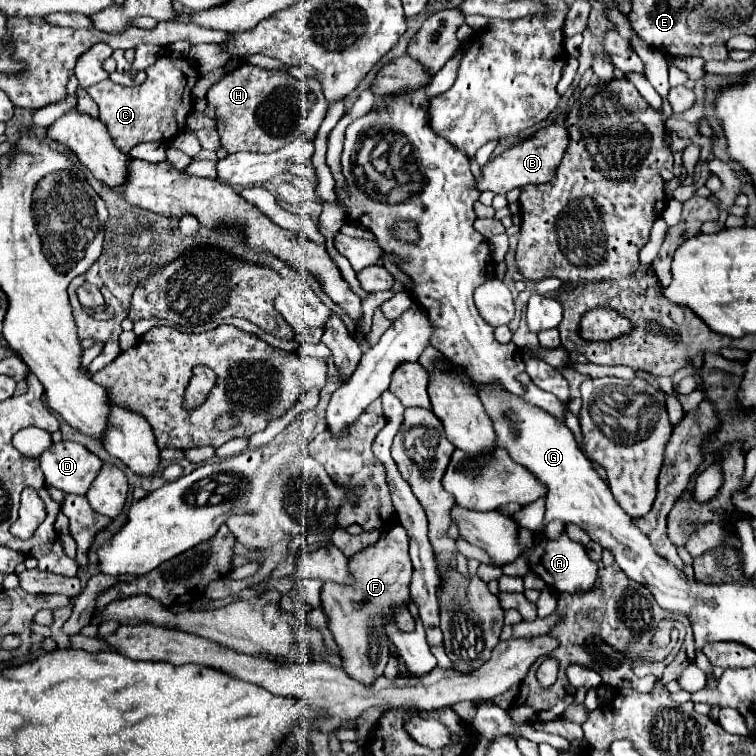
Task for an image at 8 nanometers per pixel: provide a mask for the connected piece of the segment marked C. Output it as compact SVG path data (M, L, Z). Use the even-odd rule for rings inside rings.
M168 54L160 56L152 66L146 68L146 82L140 86L122 86L114 84L110 78L102 80L88 88L88 94L100 108L98 120L108 128L112 142L120 152L128 154L136 144L142 142L166 142L178 134L190 132L194 134L202 148L216 150L218 148L218 132L216 128L188 130L186 116L190 114L194 100L192 88L198 80L196 68L190 64L188 58L172 58Z

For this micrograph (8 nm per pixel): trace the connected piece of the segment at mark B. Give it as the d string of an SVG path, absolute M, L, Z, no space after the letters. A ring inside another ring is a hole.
M556 122L552 126L546 126L538 130L532 138L508 148L494 160L482 166L482 178L478 180L478 190L492 190L494 194L506 194L512 188L520 188L526 184L544 184L550 182L556 176L556 168L560 166L560 160L568 148L568 130L564 122Z

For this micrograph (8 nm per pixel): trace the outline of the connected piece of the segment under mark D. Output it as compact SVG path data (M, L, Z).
M70 440L52 442L52 446L38 456L38 460L46 484L72 494L86 494L88 484L92 484L102 466L98 456L82 444Z

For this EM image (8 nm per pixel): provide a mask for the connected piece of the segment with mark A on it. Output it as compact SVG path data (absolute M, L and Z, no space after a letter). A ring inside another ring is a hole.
M562 534L558 540L548 540L540 536L534 544L534 548L528 550L528 560L530 568L534 574L538 574L550 588L558 592L588 592L592 590L592 584L596 582L598 576L598 566L594 560L590 560L586 548L574 540L570 540L566 534Z

